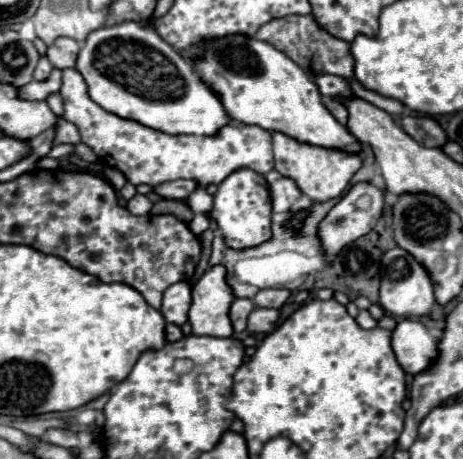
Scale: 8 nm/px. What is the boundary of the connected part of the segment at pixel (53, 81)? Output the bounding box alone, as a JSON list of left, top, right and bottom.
[18,69,62,101]

